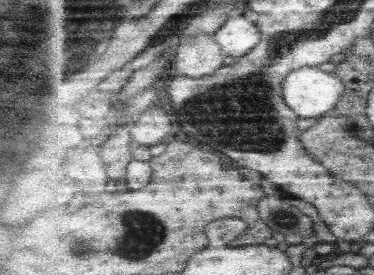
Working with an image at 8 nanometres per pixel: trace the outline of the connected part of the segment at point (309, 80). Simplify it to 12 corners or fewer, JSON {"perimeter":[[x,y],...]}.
{"perimeter":[[301,68],[285,100],[301,118],[335,110],[346,85],[337,74]]}

